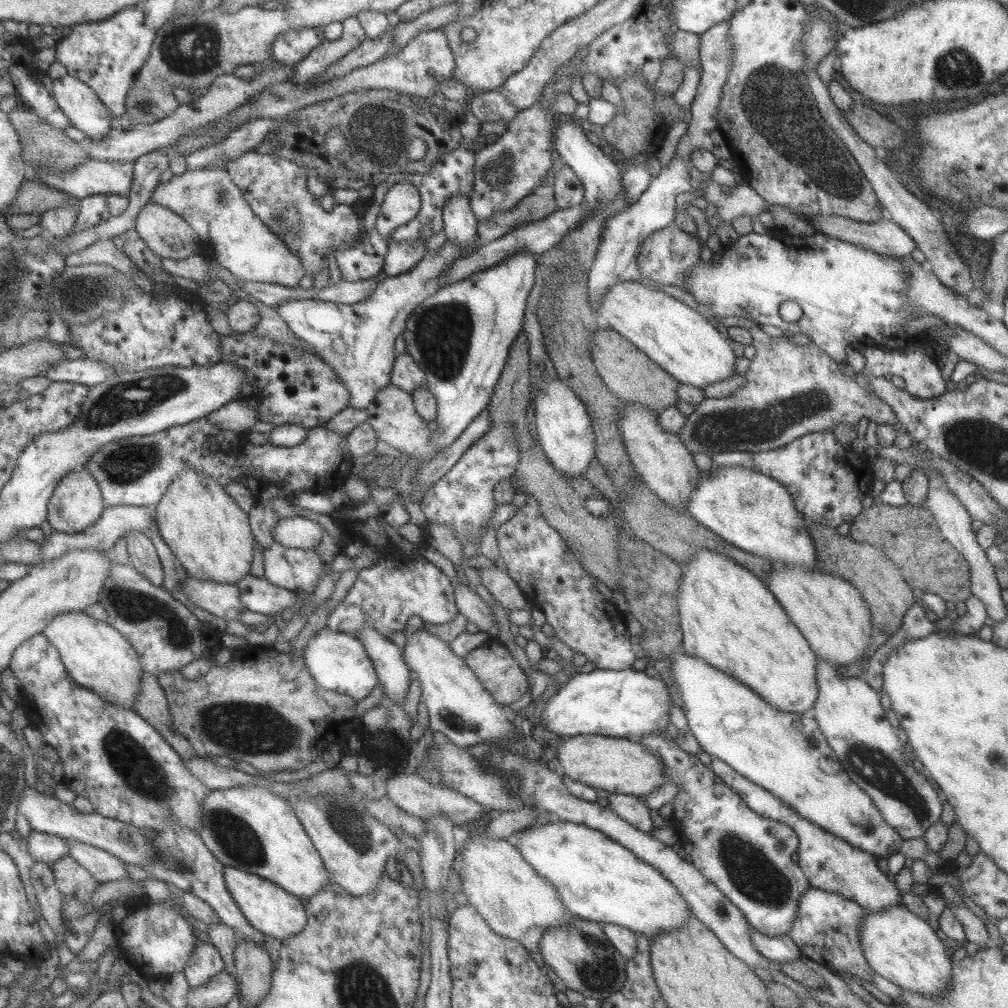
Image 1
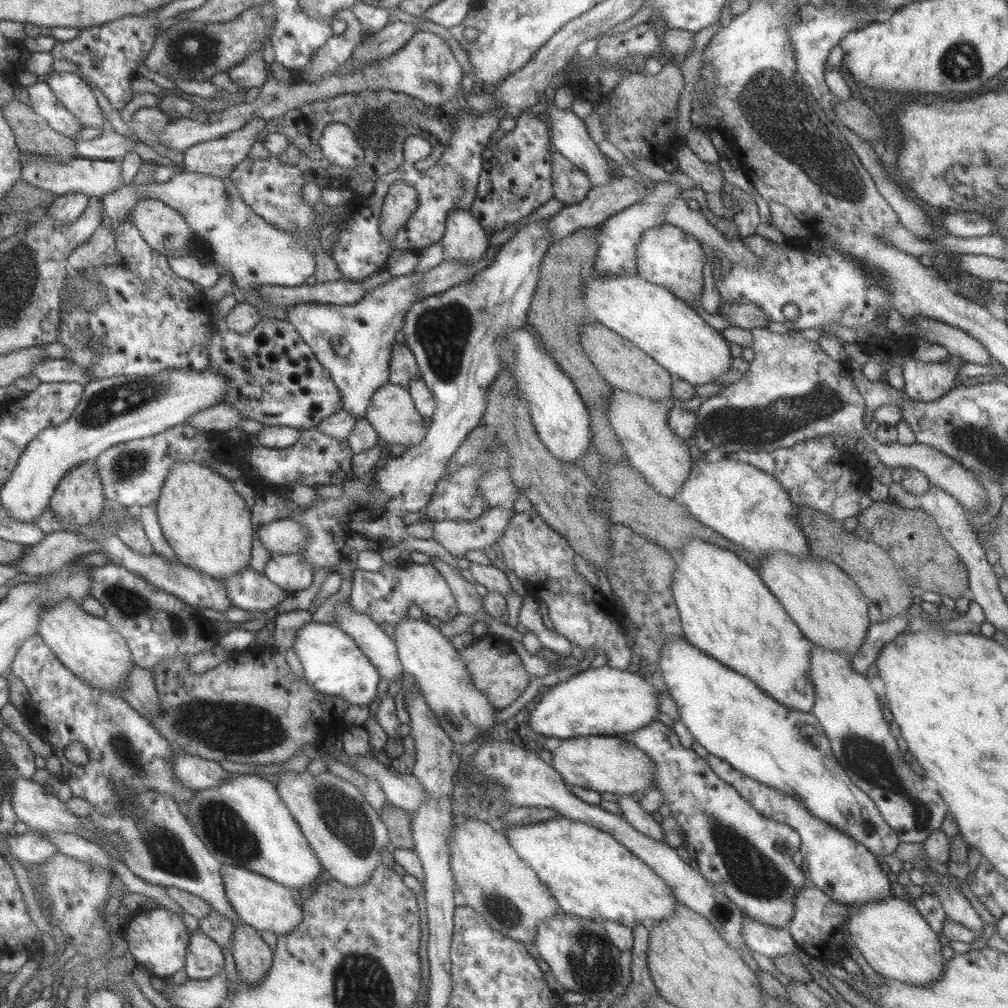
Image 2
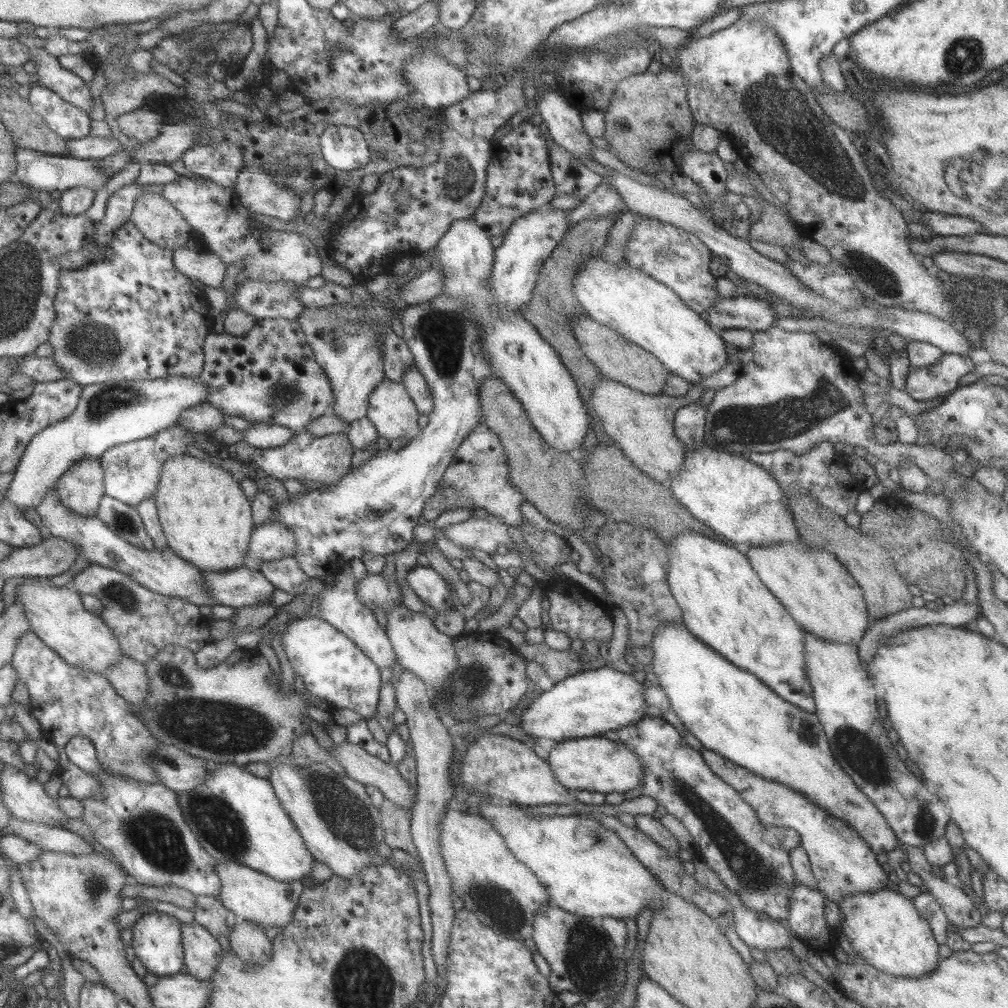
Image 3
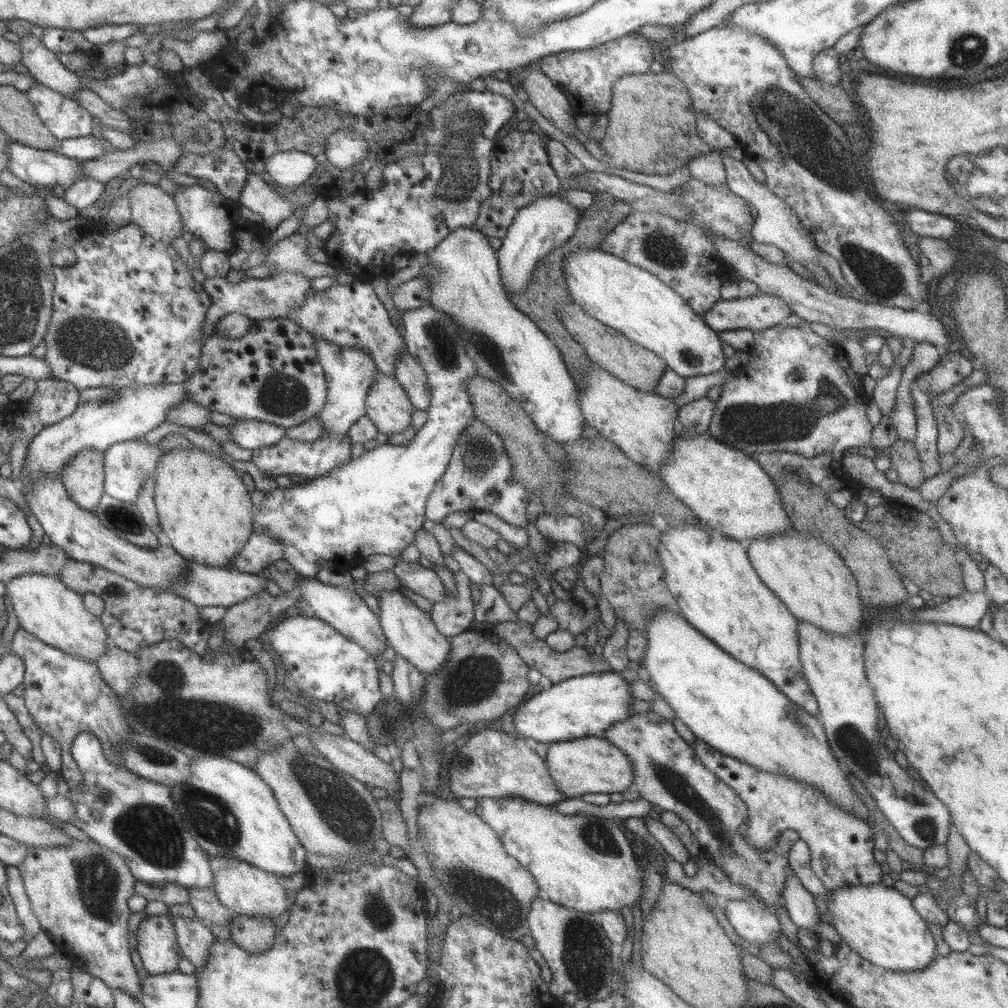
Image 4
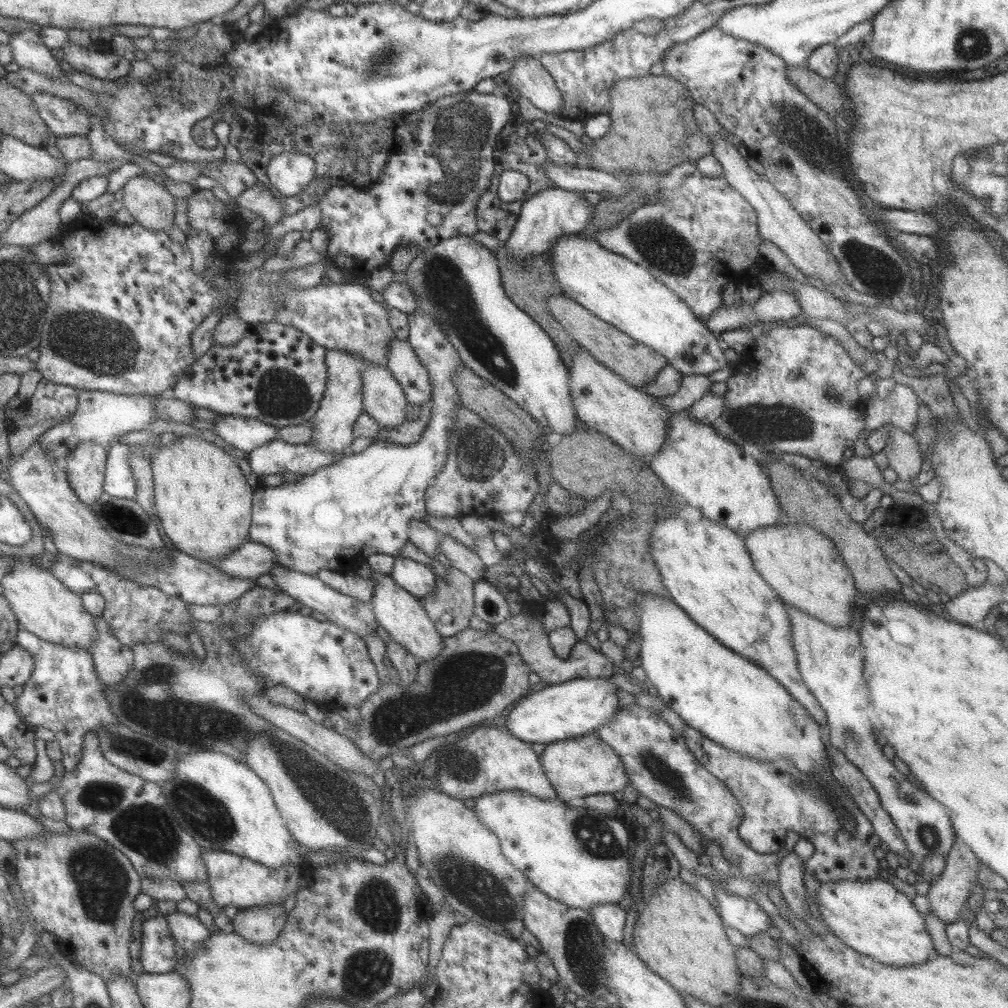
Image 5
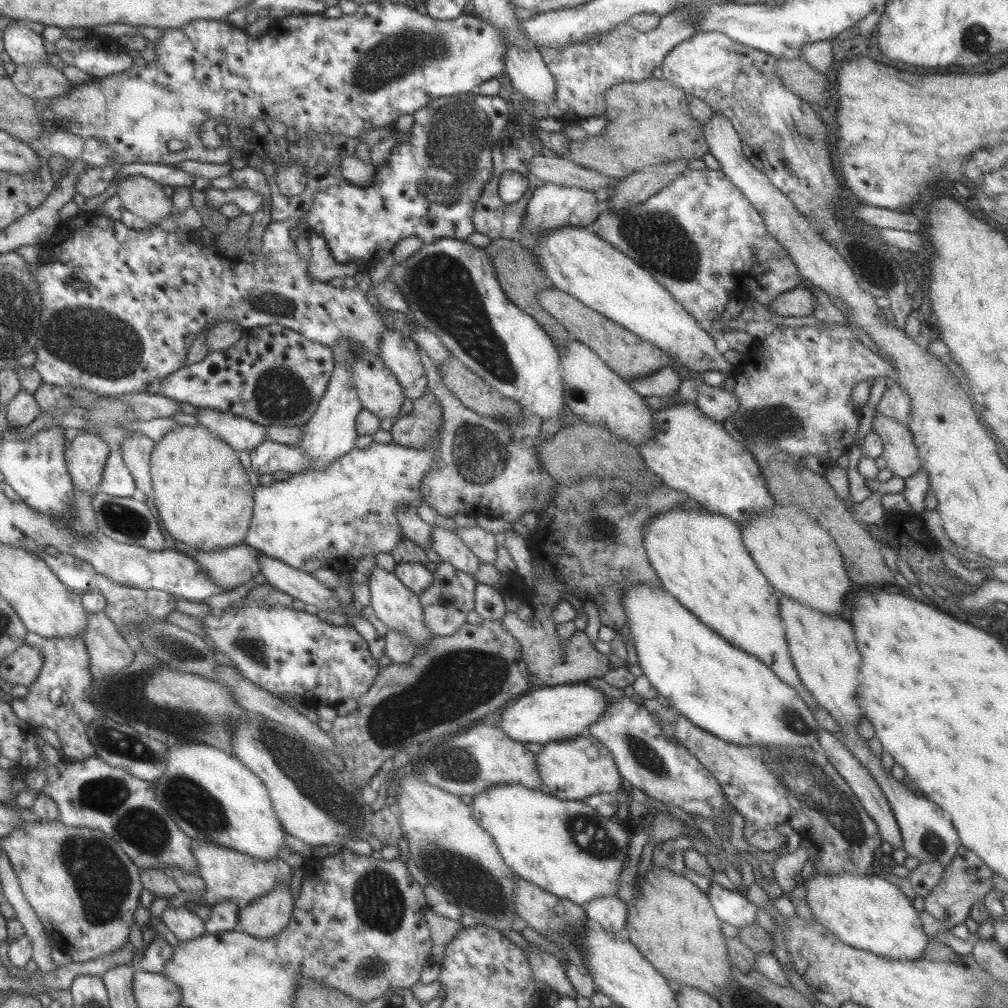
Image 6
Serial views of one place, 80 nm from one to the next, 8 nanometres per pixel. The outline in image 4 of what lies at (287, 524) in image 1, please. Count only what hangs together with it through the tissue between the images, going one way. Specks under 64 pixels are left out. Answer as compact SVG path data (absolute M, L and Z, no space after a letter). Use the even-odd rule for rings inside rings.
M251 532L241 552L227 568L239 569L256 575L276 560L283 558L282 544L269 533Z

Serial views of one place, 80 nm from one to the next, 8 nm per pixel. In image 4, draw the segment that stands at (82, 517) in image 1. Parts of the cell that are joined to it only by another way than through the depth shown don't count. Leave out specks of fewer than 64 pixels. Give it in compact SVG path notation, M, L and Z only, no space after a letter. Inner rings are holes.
M82 450L58 473L67 496L83 510L93 511L104 493L103 461L103 452Z

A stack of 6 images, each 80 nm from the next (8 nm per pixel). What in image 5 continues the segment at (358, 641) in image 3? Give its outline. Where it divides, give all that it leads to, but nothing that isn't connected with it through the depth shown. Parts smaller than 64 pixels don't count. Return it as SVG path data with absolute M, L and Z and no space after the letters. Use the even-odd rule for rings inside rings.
M277 562L269 570L270 577L274 580L279 590L292 596L301 604L305 604L311 611L319 612L325 616L325 620L331 624L356 634L359 638L366 638L370 632L374 632L378 624L376 623L372 606L369 602L362 602L357 598L342 594L337 590L325 585L316 575L309 576L301 574L295 570L289 570Z

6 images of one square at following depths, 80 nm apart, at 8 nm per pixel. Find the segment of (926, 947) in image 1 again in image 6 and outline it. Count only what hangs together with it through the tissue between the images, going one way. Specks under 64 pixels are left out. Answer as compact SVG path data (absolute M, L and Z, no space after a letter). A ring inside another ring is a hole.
M813 874L803 883L806 894L806 902L815 921L823 925L829 932L833 933L843 944L864 950L886 958L887 960L917 960L928 945L928 936L923 932L918 911L897 886L889 881L874 875L819 875Z

